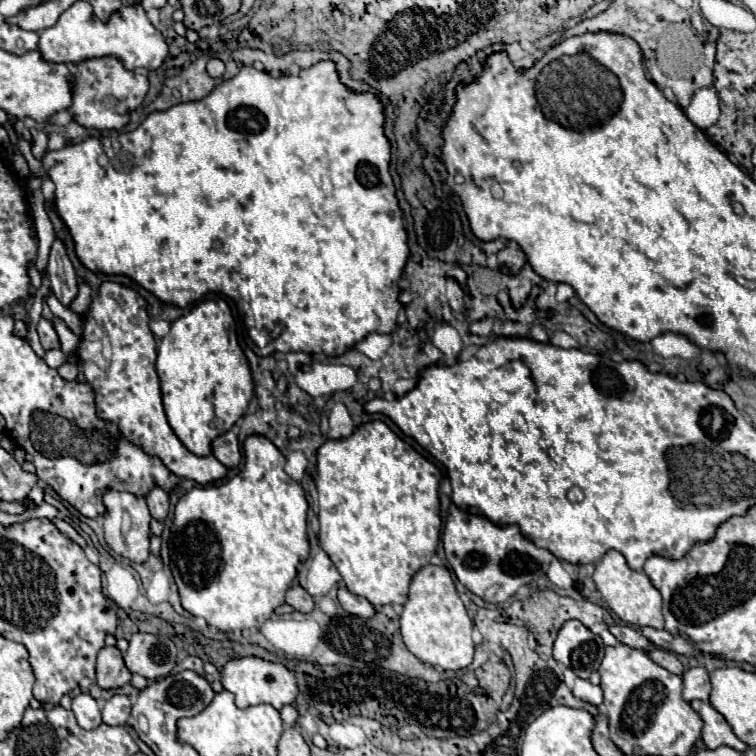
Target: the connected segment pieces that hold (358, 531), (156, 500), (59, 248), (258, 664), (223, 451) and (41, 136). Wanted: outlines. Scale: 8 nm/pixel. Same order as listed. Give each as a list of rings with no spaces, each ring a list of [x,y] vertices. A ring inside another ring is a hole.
[[[380,420],[360,424],[348,438],[326,440],[318,448],[316,458],[314,482],[318,490],[320,546],[328,552],[352,594],[364,596],[374,608],[384,604],[404,604],[408,600],[412,576],[422,566],[430,564],[441,537],[443,521],[438,502],[438,468]]]
[[[152,488],[148,494],[146,494],[146,504],[148,504],[148,510],[154,518],[158,520],[164,520],[166,514],[168,514],[168,508],[170,508],[170,500],[168,500],[168,494],[166,490],[162,488]]]
[[[60,238],[54,240],[50,258],[48,258],[48,276],[50,276],[50,288],[54,290],[54,296],[68,306],[72,298],[76,296],[78,284],[76,284],[76,272],[74,266],[66,254],[66,246]]]
[[[240,656],[232,658],[222,666],[222,686],[236,696],[236,706],[246,708],[254,704],[270,704],[280,710],[286,704],[292,704],[298,698],[298,680],[292,670],[284,664],[268,662],[258,656]]]
[[[228,430],[228,432],[220,434],[216,440],[212,440],[212,454],[226,468],[234,468],[240,462],[240,458],[242,458],[236,434],[232,430]]]
[[[32,126],[30,132],[32,132],[32,138],[34,138],[32,152],[34,152],[36,158],[42,158],[42,154],[46,152],[46,146],[48,146],[48,132],[44,132],[42,128],[36,128],[36,126]]]

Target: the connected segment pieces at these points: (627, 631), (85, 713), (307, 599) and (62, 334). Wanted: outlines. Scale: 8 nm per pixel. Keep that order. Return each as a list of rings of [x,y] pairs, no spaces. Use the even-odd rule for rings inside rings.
[[[618,624],[618,626],[610,626],[610,632],[626,646],[630,648],[638,648],[638,650],[646,650],[650,646],[650,642],[632,626],[626,624]]]
[[[78,694],[72,698],[72,712],[78,720],[78,726],[84,730],[92,730],[96,726],[102,724],[102,716],[100,716],[100,708],[96,704],[96,700],[90,694]]]
[[[294,584],[292,588],[288,588],[288,592],[286,592],[286,602],[288,602],[294,610],[298,610],[298,612],[312,612],[312,608],[314,608],[312,596],[310,596],[302,586],[298,586],[298,584]]]
[[[54,318],[52,320],[52,324],[54,324],[54,330],[56,330],[56,334],[58,334],[58,338],[60,338],[60,346],[62,346],[62,352],[68,356],[68,362],[78,362],[78,358],[76,358],[76,346],[78,346],[78,342],[80,342],[80,338],[76,336],[76,334],[72,334],[72,330],[64,324],[64,320],[60,320],[60,318]]]

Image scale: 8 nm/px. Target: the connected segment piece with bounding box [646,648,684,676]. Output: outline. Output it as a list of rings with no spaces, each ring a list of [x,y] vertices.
[[[654,648],[652,652],[646,652],[646,654],[648,654],[648,658],[650,658],[652,662],[660,664],[660,666],[666,668],[668,672],[672,672],[672,674],[676,674],[676,676],[682,676],[684,668],[682,668],[682,662],[676,658],[676,654],[672,654],[672,652],[668,652],[668,650],[662,650],[662,648]]]

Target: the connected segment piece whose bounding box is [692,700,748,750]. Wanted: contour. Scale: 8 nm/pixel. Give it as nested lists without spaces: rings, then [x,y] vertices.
[[[694,700],[692,708],[700,714],[700,718],[704,720],[704,728],[702,728],[702,740],[706,744],[706,748],[718,748],[718,746],[730,746],[736,750],[744,750],[748,748],[730,728],[730,724],[726,722],[726,718],[710,704],[710,702],[700,702]]]

